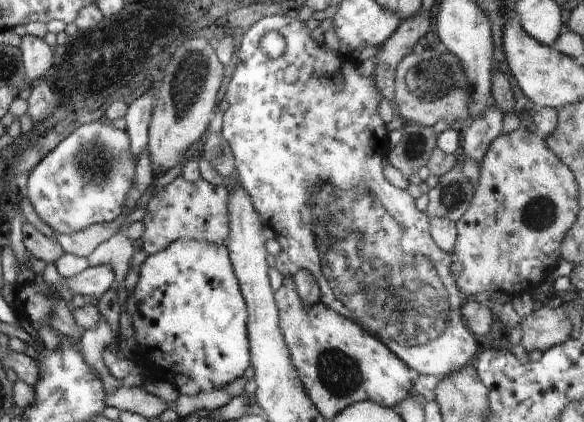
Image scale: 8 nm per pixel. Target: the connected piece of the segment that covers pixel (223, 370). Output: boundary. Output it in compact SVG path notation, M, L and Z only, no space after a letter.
M178 239L171 242L164 250L148 255L141 264L138 282L136 282L132 293L127 296L126 306L127 312L130 318L132 318L134 342L137 342L137 345L134 346L132 359L144 371L146 379L162 379L162 382L169 382L175 389L178 389L180 395L194 397L200 393L224 388L224 386L230 384L236 378L242 377L242 374L251 365L247 331L247 306L242 296L226 244L217 245L208 242L206 239L199 241L194 239Z

